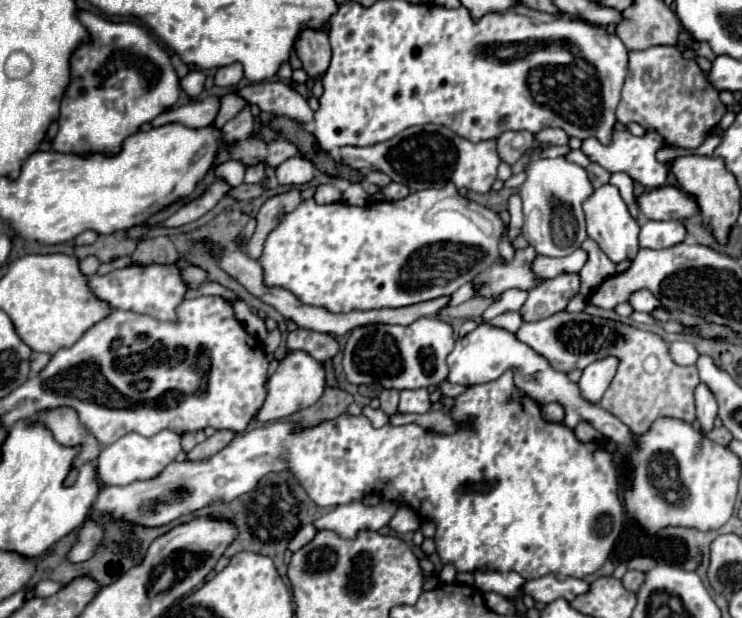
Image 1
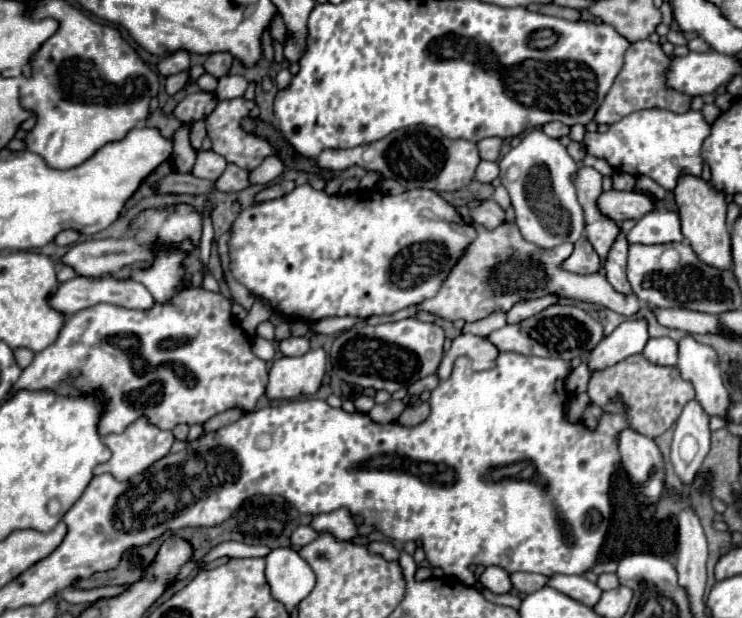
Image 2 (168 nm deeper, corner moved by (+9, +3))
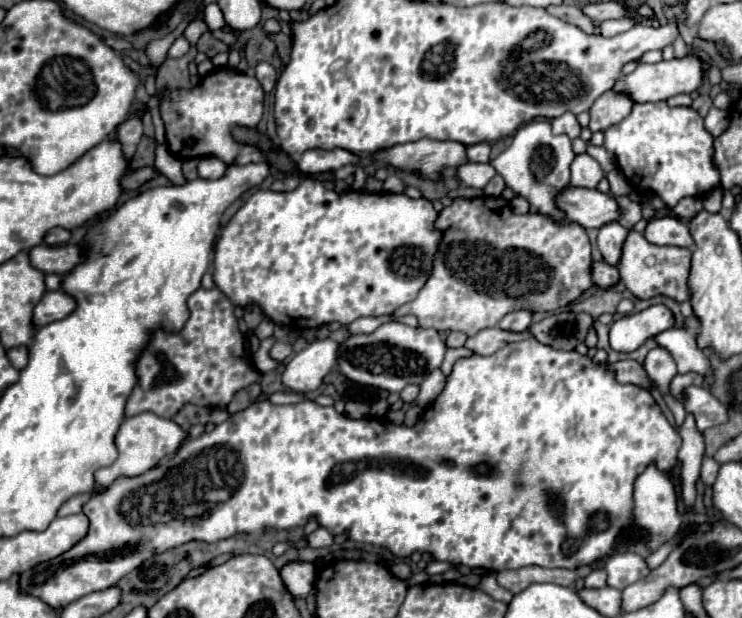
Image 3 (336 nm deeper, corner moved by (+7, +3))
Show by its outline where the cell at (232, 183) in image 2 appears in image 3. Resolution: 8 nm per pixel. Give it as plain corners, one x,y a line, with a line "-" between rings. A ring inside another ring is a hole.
214,68
208,72
198,86
182,90
170,90
162,104
160,116
166,128
166,142
170,152
182,160
192,156
208,156
208,144
214,144
214,156
226,166
234,164
238,154
238,144
232,140
232,126
255,128
264,114
264,90
254,76
242,74
234,68
-
166,106
166,108
164,108

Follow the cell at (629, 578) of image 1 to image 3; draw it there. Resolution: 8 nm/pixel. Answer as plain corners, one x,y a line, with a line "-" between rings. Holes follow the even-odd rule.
592,570
584,578
584,586
586,588
602,588
602,586
606,586
606,572
604,570

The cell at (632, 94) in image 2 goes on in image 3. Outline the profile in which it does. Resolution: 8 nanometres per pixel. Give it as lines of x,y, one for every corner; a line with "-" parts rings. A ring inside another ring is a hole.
612,90
604,92
590,108
590,130
592,132
604,132
606,128
622,122
630,110
632,110
632,100
622,96
622,94
614,94

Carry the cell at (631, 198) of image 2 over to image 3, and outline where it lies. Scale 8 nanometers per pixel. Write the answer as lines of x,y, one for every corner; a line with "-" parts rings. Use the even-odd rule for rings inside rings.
566,186
554,196
554,202
570,222
576,222
584,228
600,228
618,220
620,216
614,196
600,190

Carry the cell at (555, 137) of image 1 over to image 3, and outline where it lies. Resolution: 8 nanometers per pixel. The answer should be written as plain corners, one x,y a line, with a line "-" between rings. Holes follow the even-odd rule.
566,112
552,120
552,130
554,130
554,134
568,134
570,138
576,138
576,136
580,136
582,128
580,128
576,116
572,112

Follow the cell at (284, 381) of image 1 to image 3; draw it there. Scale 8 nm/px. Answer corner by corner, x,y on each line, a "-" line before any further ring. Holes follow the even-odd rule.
324,338
308,344
302,352
294,354
286,364
282,382
294,392
312,392
316,390
324,376
336,366
338,342

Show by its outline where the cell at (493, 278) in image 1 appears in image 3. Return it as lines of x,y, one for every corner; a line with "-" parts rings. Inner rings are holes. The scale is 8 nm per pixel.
482,196
456,198
450,206
440,210
436,228
442,232
442,240
438,244
438,252
434,254
430,280
426,280
412,302
396,308
392,318
414,314
422,328
458,330
466,336
476,336
480,330
496,326
508,312
556,312
592,288
590,240
578,224
558,226
540,214
520,216
512,212
508,200

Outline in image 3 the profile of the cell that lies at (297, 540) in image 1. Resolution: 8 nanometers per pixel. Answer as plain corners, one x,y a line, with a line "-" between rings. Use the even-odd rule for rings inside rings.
318,528
318,530
314,530
306,540
308,540
310,548
324,548
324,546
330,546
330,544
334,542
334,536
332,536
328,530

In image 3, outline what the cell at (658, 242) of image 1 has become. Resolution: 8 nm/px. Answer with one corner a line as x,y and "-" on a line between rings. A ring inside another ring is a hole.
674,216
650,220
648,228
644,232
644,238
652,244
658,244
658,246
682,246
682,248
694,246
688,224
674,218

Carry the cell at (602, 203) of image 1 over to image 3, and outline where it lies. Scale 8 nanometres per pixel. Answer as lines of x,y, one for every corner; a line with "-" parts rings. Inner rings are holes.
578,154
570,168
572,168
570,184
574,184
574,186
596,188
596,184
604,178
604,172
602,172
600,164
588,154

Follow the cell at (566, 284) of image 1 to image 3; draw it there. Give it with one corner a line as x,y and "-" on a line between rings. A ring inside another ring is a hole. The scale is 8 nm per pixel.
516,310
506,314
498,326
508,332
524,332
530,326
530,320
532,320
532,314
528,310

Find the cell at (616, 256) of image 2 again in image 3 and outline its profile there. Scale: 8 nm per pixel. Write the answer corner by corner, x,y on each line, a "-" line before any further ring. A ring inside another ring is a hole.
618,222
604,224
598,230
598,248
608,264
612,264
612,266
618,264
626,236
628,236
628,230
624,226
620,226

